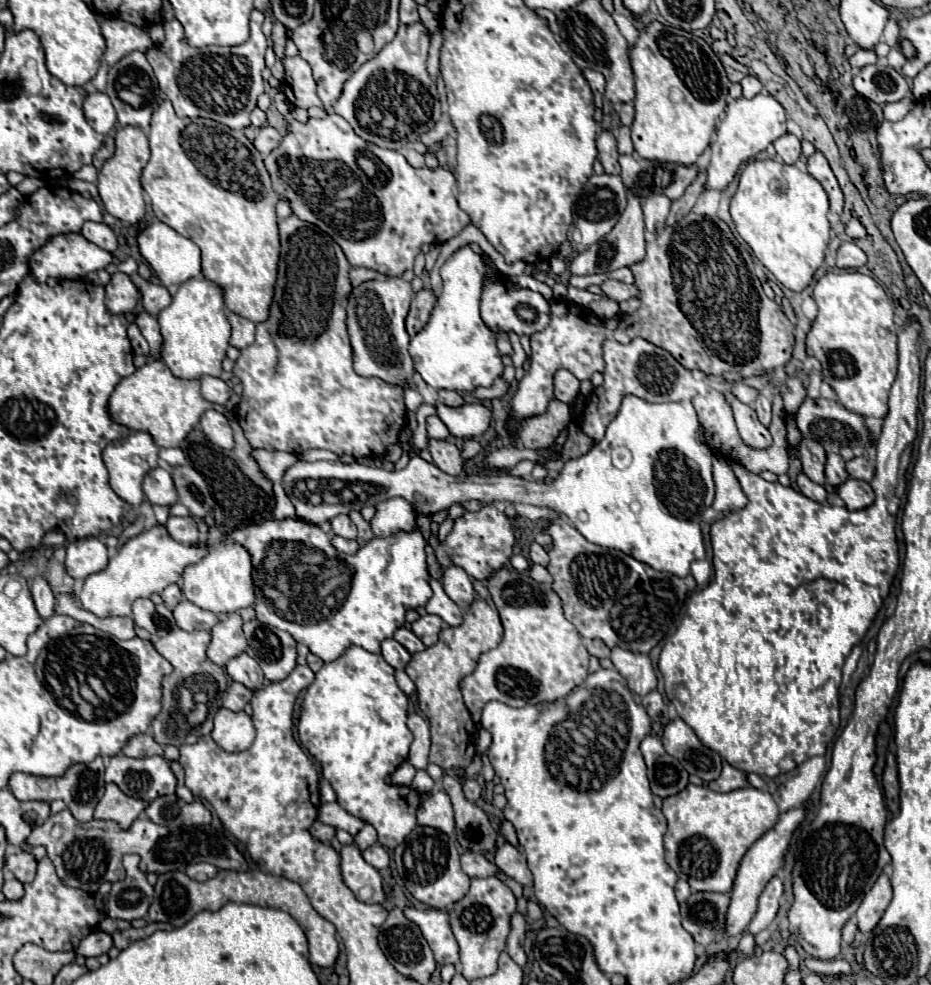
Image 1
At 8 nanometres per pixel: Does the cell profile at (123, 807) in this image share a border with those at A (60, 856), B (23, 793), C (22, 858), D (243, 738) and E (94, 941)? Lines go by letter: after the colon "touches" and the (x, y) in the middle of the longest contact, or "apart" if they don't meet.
A: touches (117, 824)
B: touches (99, 801)
C: apart
D: apart
E: apart

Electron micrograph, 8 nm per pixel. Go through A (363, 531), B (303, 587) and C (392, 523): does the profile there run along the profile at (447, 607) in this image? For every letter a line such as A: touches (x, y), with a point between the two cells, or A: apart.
A: apart
B: touches (431, 591)
C: apart

